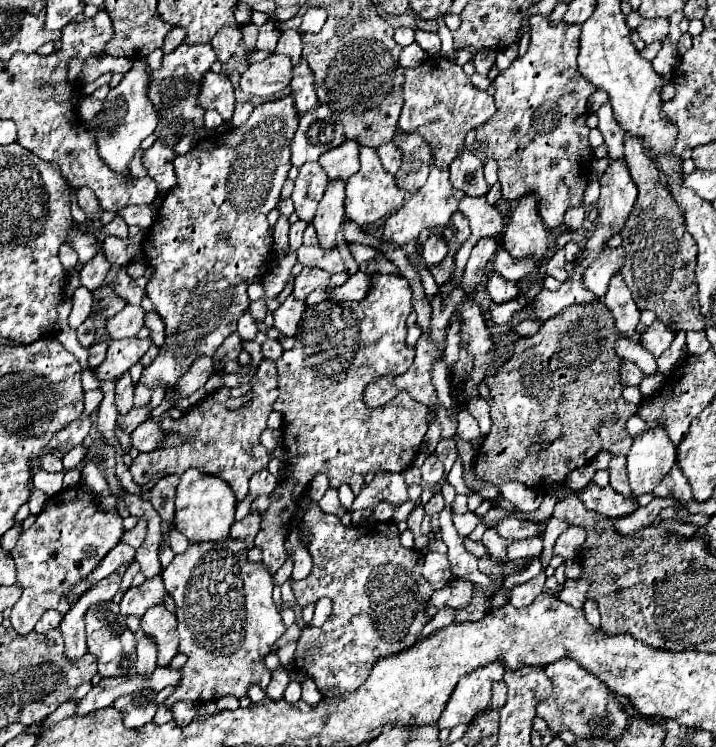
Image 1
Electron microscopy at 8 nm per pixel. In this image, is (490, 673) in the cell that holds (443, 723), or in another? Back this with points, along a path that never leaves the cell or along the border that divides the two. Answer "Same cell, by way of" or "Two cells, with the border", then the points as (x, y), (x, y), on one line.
Same cell, by way of (451, 711)

